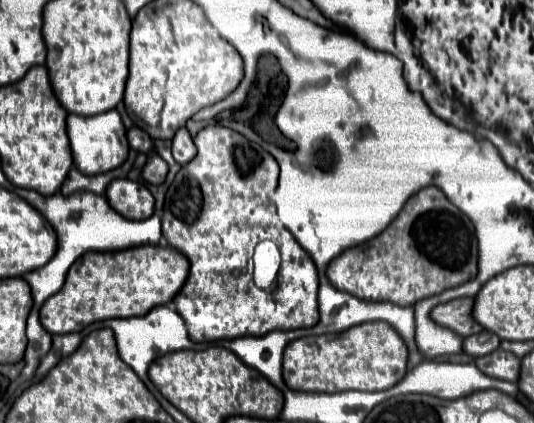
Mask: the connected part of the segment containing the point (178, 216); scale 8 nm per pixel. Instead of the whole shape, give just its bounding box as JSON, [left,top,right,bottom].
[163,126,319,342]

